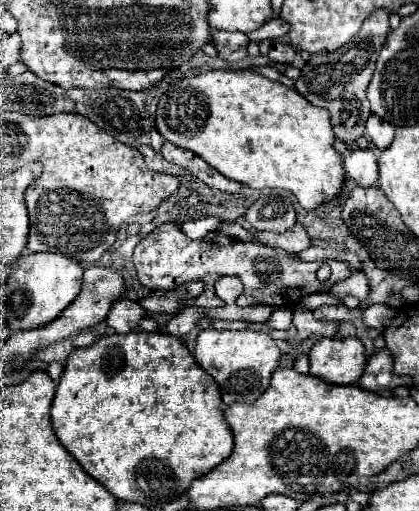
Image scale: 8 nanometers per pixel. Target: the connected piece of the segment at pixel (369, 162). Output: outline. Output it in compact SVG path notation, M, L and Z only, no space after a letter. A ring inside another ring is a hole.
M357 148L355 152L345 156L345 172L349 178L353 178L363 188L377 184L377 180L379 180L377 156L369 148L367 150Z

